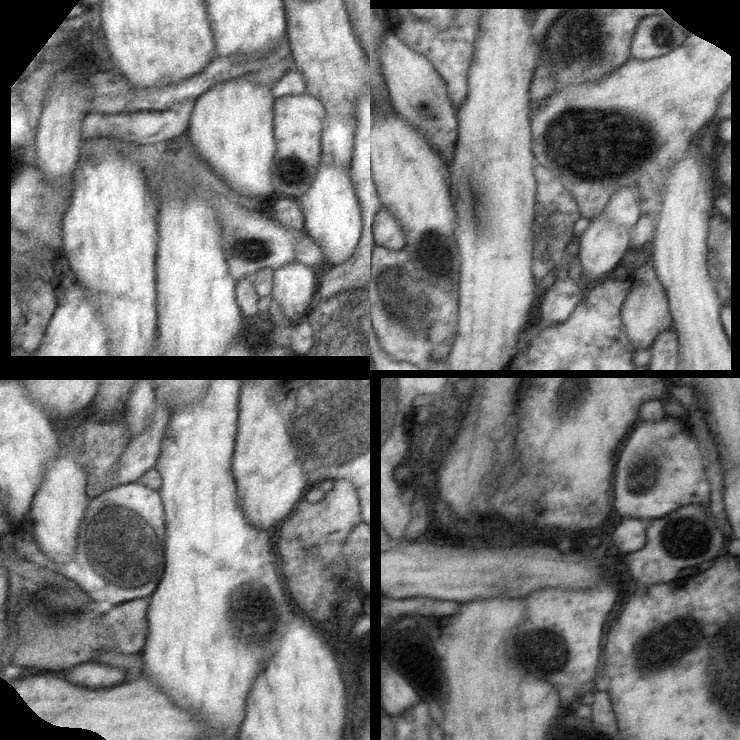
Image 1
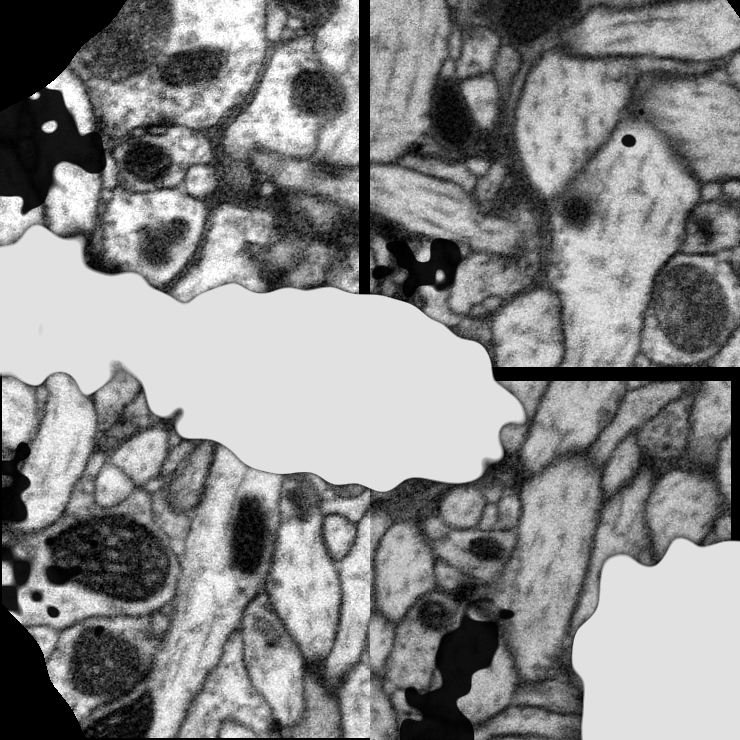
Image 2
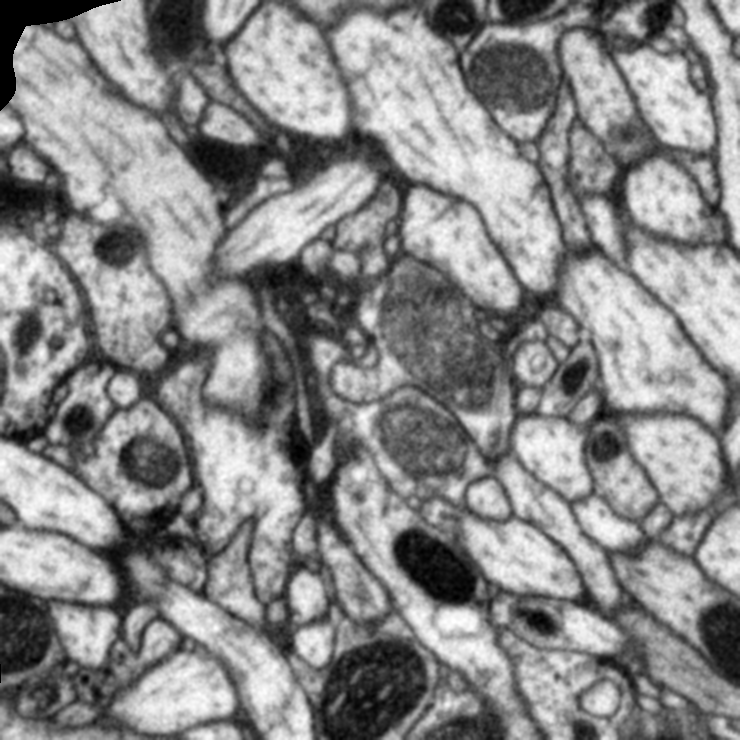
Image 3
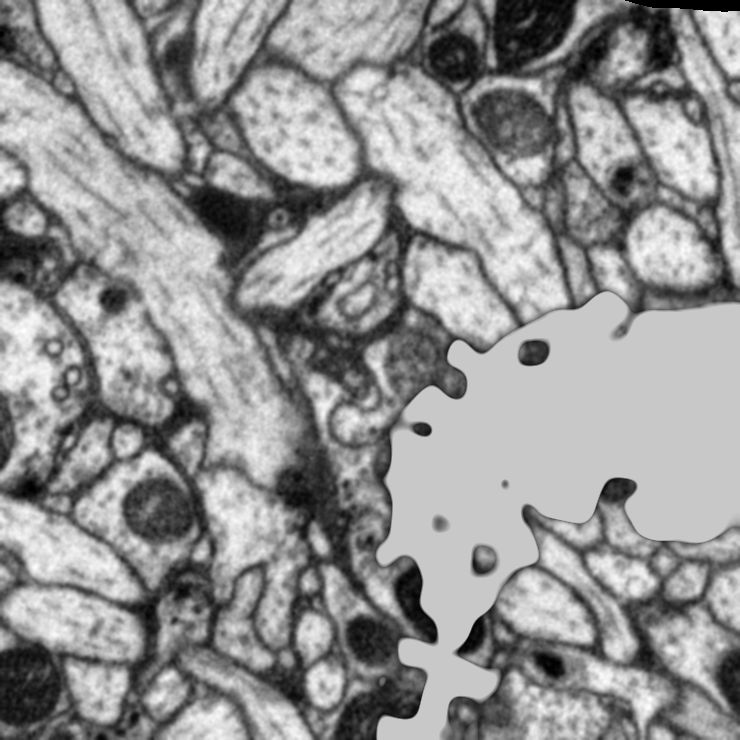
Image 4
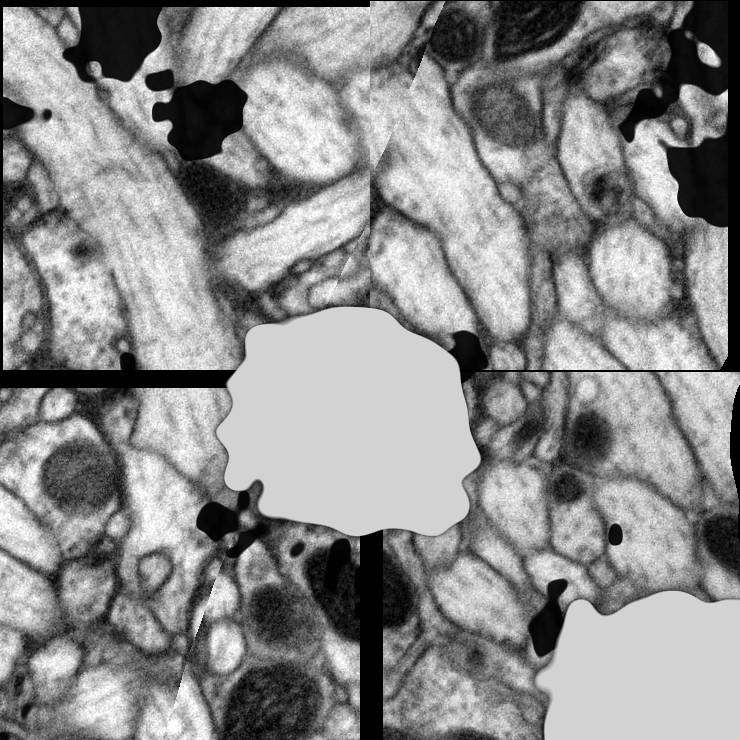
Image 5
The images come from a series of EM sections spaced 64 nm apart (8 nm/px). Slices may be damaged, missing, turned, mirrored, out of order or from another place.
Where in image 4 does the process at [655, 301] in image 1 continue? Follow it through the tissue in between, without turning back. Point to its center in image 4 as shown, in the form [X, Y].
[234, 636]

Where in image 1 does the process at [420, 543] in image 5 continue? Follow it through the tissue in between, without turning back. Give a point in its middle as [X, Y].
[388, 233]

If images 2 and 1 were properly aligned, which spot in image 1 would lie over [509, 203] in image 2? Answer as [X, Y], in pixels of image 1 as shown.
[325, 596]

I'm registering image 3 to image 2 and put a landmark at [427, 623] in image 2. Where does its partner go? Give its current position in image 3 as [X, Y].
[605, 458]

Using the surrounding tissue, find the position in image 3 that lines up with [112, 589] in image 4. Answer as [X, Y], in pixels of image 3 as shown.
[105, 539]

